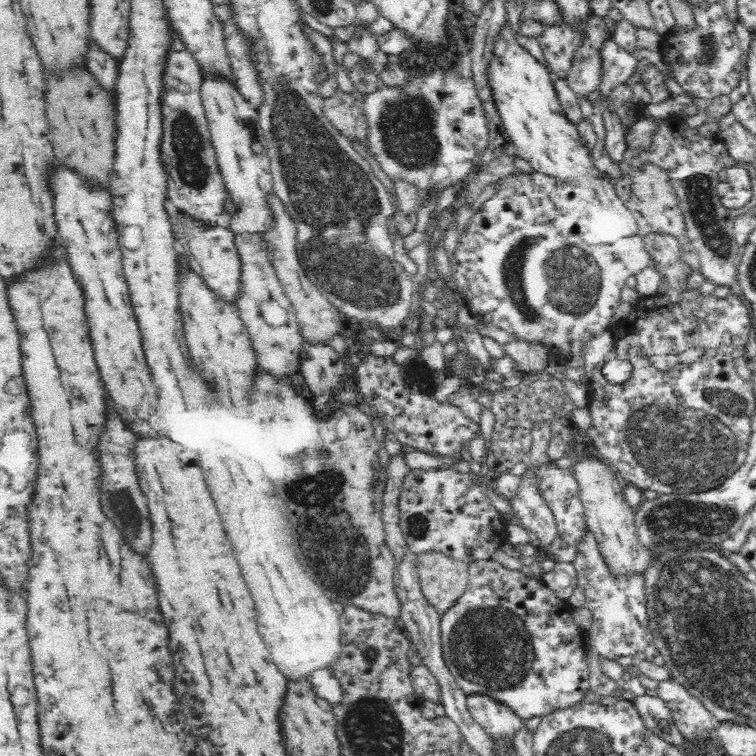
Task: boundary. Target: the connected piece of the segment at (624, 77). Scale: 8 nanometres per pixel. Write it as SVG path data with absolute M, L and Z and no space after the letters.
M616 41L604 44L602 59L604 59L604 76L599 88L602 95L608 94L618 84L628 82L640 66L640 60L635 54L621 48Z

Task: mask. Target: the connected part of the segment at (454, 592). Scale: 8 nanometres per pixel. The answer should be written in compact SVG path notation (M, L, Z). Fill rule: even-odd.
M443 553L418 555L416 567L424 598L440 613L456 603L473 584L468 575L468 563Z

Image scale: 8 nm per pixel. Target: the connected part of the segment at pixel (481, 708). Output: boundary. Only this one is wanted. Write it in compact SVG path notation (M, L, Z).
M482 695L466 697L467 709L476 723L495 742L497 751L512 750L513 738L524 729L525 721L518 718L508 706Z

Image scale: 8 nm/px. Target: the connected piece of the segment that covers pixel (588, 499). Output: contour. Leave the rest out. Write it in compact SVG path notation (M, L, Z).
M592 448L584 452L580 462L574 466L575 477L579 482L580 496L585 506L588 527L595 537L603 562L608 570L616 577L645 576L654 561L648 550L645 550L635 536L634 507L624 499L622 492L623 481L616 472L605 463Z

